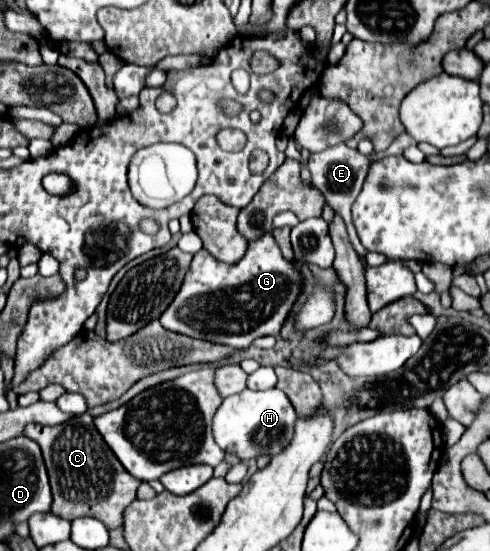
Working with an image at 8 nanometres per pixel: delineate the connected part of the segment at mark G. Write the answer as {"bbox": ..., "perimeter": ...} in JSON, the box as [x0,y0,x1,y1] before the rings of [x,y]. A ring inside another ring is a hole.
{"bbox":[158,233,300,349],"perimeter":[[[266,233],[248,241],[246,255],[234,265],[214,259],[206,249],[198,251],[180,291],[158,321],[162,327],[188,337],[246,349],[258,337],[280,335],[300,293],[300,269],[294,261],[282,257],[276,239],[272,233]]]}

